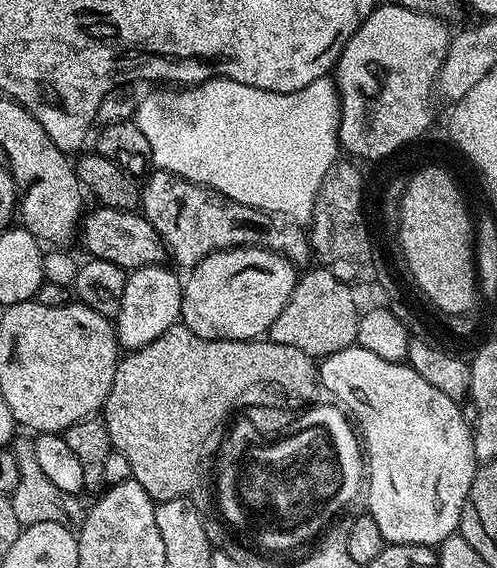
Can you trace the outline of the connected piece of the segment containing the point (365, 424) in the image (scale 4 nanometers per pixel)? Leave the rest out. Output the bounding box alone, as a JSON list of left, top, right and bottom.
[318,346,478,546]

